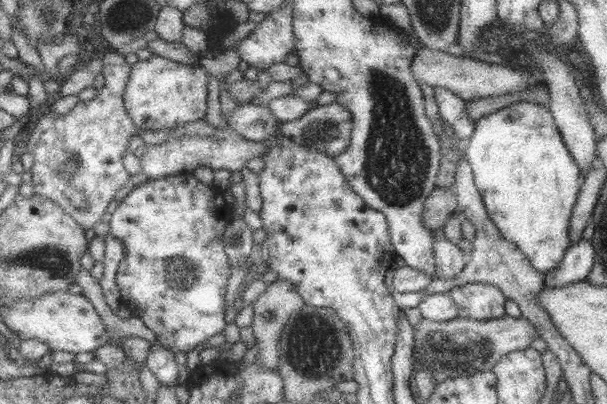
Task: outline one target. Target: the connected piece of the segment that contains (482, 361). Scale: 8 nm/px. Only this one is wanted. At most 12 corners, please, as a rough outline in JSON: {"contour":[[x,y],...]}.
{"contour":[[422,317],[415,369],[493,371],[540,337],[526,318]]}

